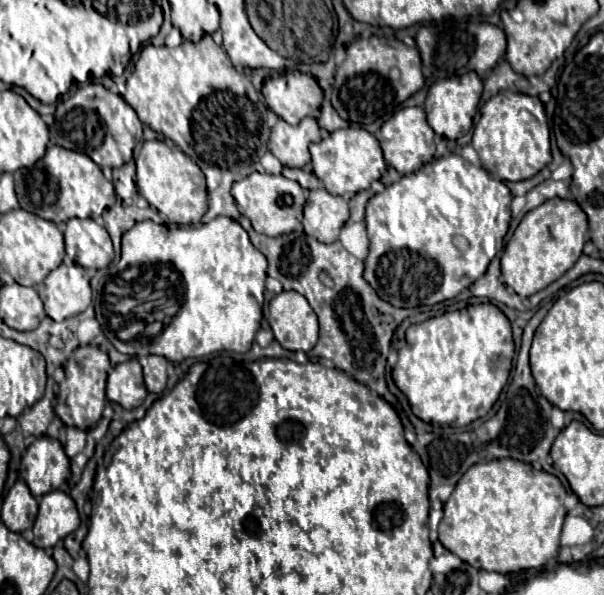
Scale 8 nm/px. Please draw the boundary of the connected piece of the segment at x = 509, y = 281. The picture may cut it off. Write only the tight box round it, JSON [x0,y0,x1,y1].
[500,197,588,297]

